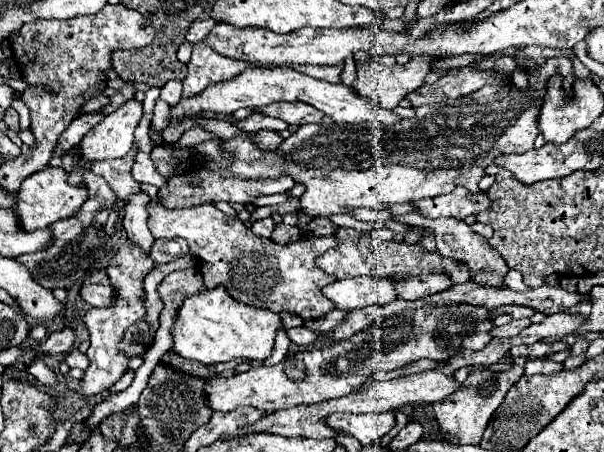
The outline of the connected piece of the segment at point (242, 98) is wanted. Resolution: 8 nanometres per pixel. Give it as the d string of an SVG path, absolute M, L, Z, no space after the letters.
M248 67L248 71L240 73L240 77L232 79L230 83L222 83L216 87L208 87L208 91L202 91L194 99L182 99L178 107L172 107L170 119L178 119L186 113L196 111L216 111L216 113L234 113L240 107L258 109L276 101L302 101L308 103L326 115L332 117L336 123L382 123L382 125L396 125L402 121L400 115L396 115L392 109L380 109L374 101L366 99L364 95L356 93L352 87L344 83L328 83L322 79L314 79L308 75L302 75L290 67Z

